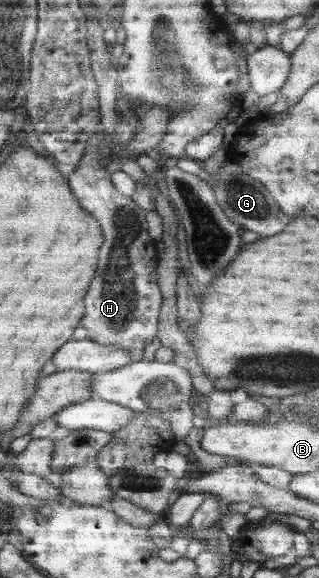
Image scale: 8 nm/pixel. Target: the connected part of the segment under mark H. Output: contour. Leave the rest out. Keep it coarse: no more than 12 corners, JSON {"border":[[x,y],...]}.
{"border":[[94,135],[71,192],[105,235],[89,340],[136,362],[158,337],[147,212],[117,192]]}

